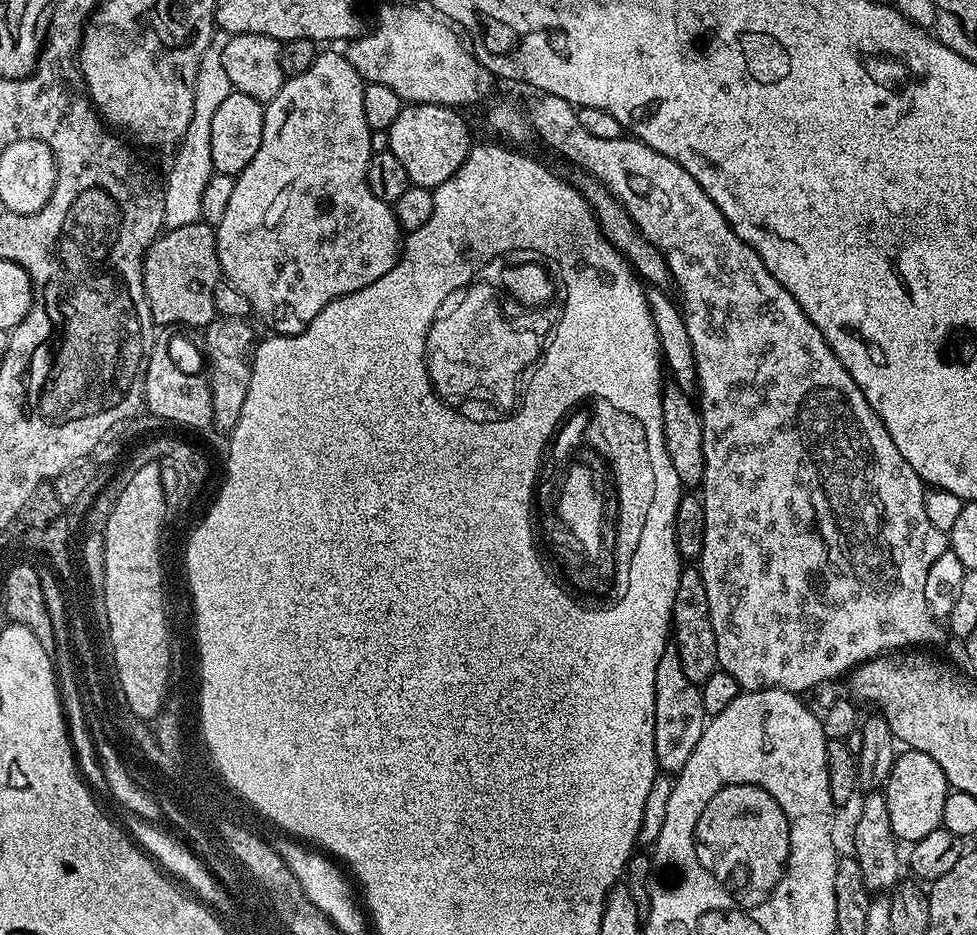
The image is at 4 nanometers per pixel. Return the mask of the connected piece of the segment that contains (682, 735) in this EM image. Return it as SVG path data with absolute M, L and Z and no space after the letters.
M675 647L664 649L662 658L658 658L656 675L656 709L654 710L654 754L656 766L661 773L675 774L686 766L698 738L706 723L706 713L702 706L700 685L690 682L682 671L682 658L678 658Z

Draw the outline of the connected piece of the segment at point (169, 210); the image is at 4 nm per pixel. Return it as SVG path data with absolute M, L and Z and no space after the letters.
M213 31L210 46L206 46L206 54L196 71L194 86L194 114L190 118L190 126L186 126L186 134L180 139L175 149L176 157L168 168L168 181L163 181L164 190L164 228L190 226L203 217L202 194L214 175L210 158L210 122L214 122L214 114L218 106L234 91L230 78L226 78L224 51L229 33Z

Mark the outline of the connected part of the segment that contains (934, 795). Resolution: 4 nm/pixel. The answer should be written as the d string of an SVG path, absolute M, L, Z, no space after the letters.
M901 751L890 770L888 783L882 788L895 839L900 842L915 842L926 838L930 830L941 827L942 806L946 806L949 791L950 785L946 774L942 774L942 766L938 766L938 762L930 758L930 754Z

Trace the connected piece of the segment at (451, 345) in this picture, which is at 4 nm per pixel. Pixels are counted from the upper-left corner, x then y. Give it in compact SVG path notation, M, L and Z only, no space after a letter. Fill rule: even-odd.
M520 244L484 256L484 260L468 272L464 284L456 284L456 288L444 292L444 300L436 304L434 320L428 320L424 355L426 378L435 386L436 395L445 402L463 406L464 415L472 417L475 424L485 424L488 420L516 420L528 405L536 372L544 368L548 352L552 352L552 344L556 344L560 324L564 324L564 312L568 312L570 282L575 276L576 272L564 266L564 260L559 260L554 250L524 248L524 244ZM535 256L542 256L540 272L534 270Z

